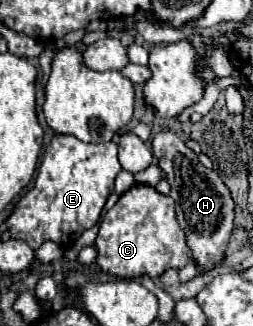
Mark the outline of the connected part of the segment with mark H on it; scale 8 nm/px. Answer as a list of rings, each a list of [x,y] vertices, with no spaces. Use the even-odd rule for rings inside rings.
[[[169,130],[155,134],[153,156],[157,158],[159,168],[165,174],[165,180],[171,184],[169,196],[175,200],[177,220],[193,252],[193,262],[203,270],[211,270],[219,266],[225,258],[225,248],[229,244],[229,236],[235,220],[235,204],[229,188],[225,186],[225,182],[217,172],[205,168],[199,162],[197,154],[191,148],[187,148],[177,134]]]

